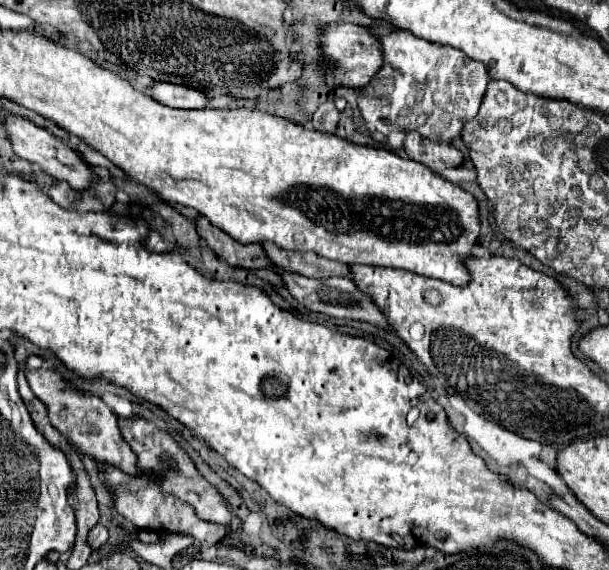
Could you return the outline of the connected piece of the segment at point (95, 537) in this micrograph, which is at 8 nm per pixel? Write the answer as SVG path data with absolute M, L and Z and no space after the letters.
M101 523L97 527L93 527L93 531L89 533L89 543L93 549L99 549L107 539L109 539L109 531Z

